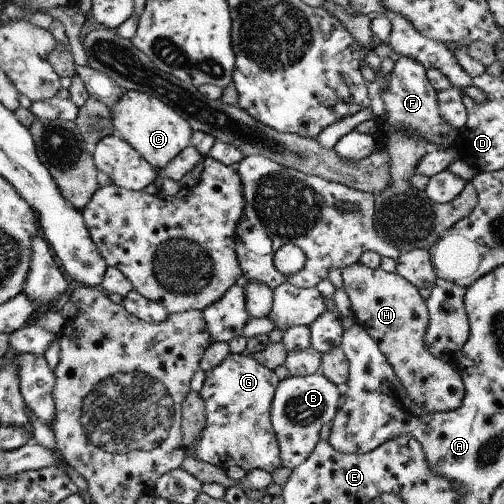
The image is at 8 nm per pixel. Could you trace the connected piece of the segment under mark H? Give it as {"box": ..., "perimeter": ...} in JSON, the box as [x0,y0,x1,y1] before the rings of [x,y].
{"box":[341,262,465,412],"perimeter":[[[360,262],[342,268],[341,273],[352,315],[376,341],[400,384],[403,384],[408,398],[428,412],[456,410],[462,404],[465,386],[458,366],[436,358],[425,344],[429,310],[418,289],[398,273],[386,272],[382,267],[372,270]]]}

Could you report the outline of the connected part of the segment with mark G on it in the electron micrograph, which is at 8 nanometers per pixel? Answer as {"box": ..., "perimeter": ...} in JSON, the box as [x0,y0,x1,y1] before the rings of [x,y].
{"box":[192,354,281,473],"perimeter":[[[229,354],[216,368],[205,374],[205,382],[200,396],[205,402],[205,427],[197,443],[192,448],[193,455],[206,464],[216,465],[226,470],[230,466],[240,466],[246,473],[254,469],[273,473],[281,466],[279,444],[270,422],[270,405],[279,383],[272,369],[266,368],[252,355]]]}

